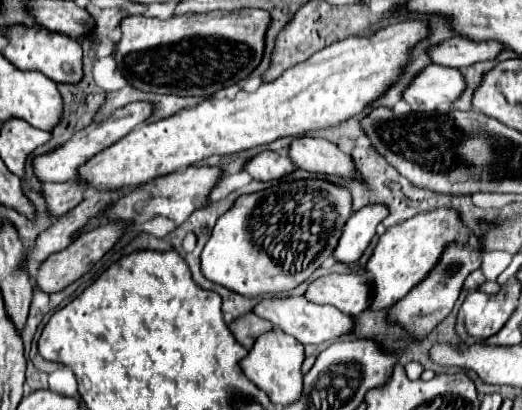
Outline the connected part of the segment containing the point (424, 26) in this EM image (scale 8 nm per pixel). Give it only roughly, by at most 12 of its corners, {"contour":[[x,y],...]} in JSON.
{"contour":[[407,19],[275,81],[135,127],[95,189],[335,127],[393,87],[427,37]]}

